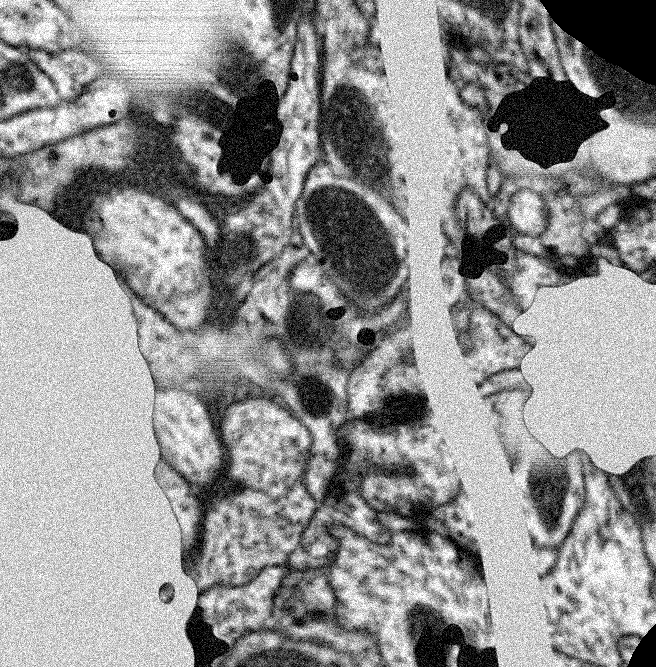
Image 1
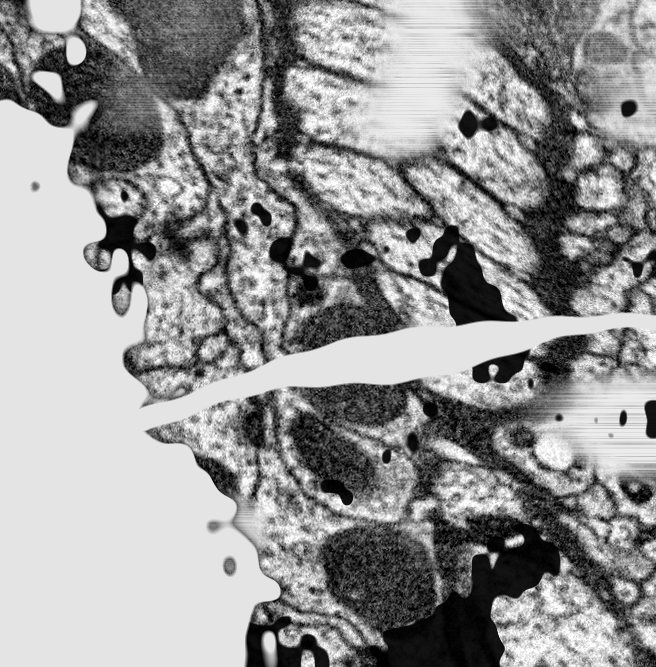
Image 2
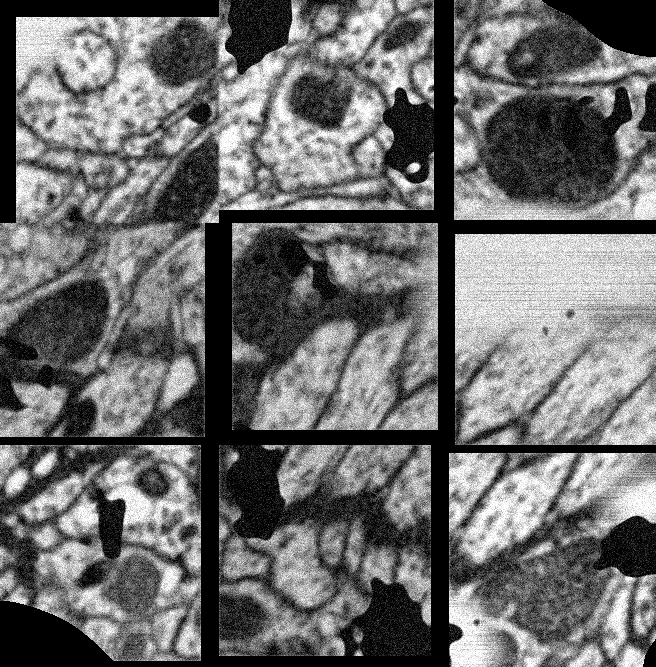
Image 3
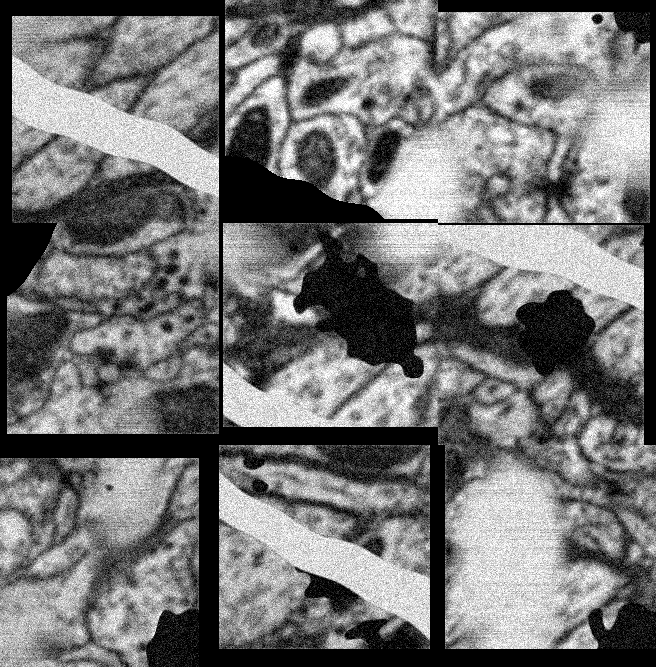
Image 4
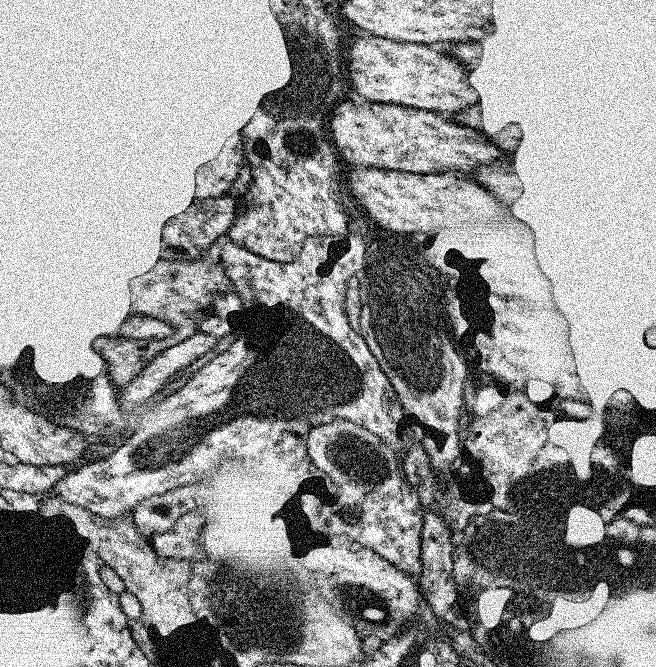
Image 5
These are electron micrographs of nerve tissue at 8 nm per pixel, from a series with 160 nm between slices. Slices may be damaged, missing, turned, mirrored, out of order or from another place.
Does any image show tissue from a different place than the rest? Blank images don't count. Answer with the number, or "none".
none

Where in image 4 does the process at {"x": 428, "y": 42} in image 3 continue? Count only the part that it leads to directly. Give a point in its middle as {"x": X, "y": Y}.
{"x": 556, "y": 98}

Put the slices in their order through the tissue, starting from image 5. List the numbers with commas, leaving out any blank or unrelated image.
5, 1, 4, 2, 3

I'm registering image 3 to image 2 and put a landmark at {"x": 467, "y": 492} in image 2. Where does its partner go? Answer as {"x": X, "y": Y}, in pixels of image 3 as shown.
{"x": 107, "y": 426}

